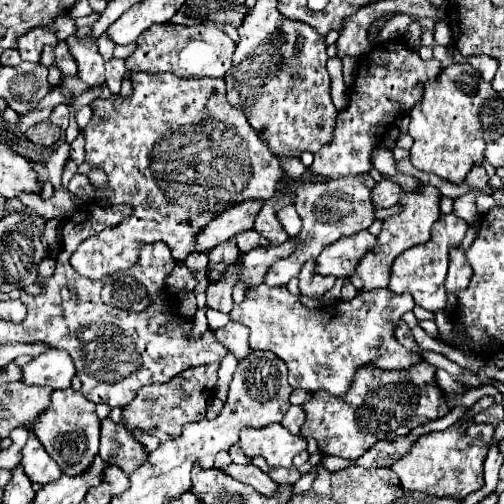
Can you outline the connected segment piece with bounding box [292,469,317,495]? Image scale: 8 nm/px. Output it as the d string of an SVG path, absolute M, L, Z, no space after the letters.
M311 470L310 472L302 475L301 477L293 486L292 486L292 495L303 493L309 490L312 486L314 479L317 476L316 470Z

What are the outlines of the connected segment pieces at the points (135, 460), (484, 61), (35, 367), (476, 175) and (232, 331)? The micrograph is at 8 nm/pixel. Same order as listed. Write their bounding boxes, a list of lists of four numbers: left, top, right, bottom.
[[100,418,150,475],[454,49,498,82],[22,349,76,389],[465,165,489,189],[216,321,250,359]]

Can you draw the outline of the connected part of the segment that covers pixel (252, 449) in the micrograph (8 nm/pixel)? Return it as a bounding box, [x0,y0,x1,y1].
[240,423,306,467]

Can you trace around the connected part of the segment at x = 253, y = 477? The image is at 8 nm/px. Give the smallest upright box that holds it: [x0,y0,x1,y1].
[222,463,280,495]

